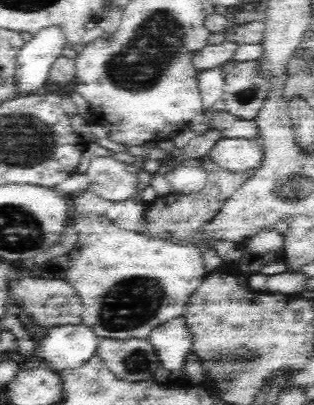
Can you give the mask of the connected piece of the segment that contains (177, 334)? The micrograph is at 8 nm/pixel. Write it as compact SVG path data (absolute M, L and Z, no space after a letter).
M182 316L152 330L150 346L154 348L154 352L158 356L160 368L172 372L178 380L178 376L182 374L182 368L186 364L186 358L192 352L190 332L186 330Z

